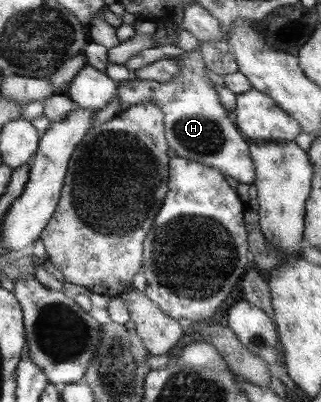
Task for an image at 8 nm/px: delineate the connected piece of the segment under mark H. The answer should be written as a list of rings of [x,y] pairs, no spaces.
[[[199,47],[194,51],[189,51],[178,57],[170,57],[175,59],[175,63],[179,68],[178,77],[174,77],[172,81],[150,82],[150,81],[130,81],[126,85],[122,82],[118,85],[118,101],[119,103],[128,103],[128,105],[140,104],[142,102],[152,102],[158,108],[162,109],[165,117],[165,136],[169,142],[170,149],[176,153],[176,156],[186,158],[188,161],[201,162],[204,165],[213,166],[214,169],[221,169],[222,173],[232,177],[238,183],[252,184],[256,177],[256,167],[253,165],[253,158],[248,155],[248,147],[246,141],[242,139],[242,135],[236,131],[236,125],[230,123],[226,111],[222,109],[222,105],[218,103],[218,97],[214,93],[214,89],[208,83],[208,76],[205,74],[206,67],[203,65]]]

